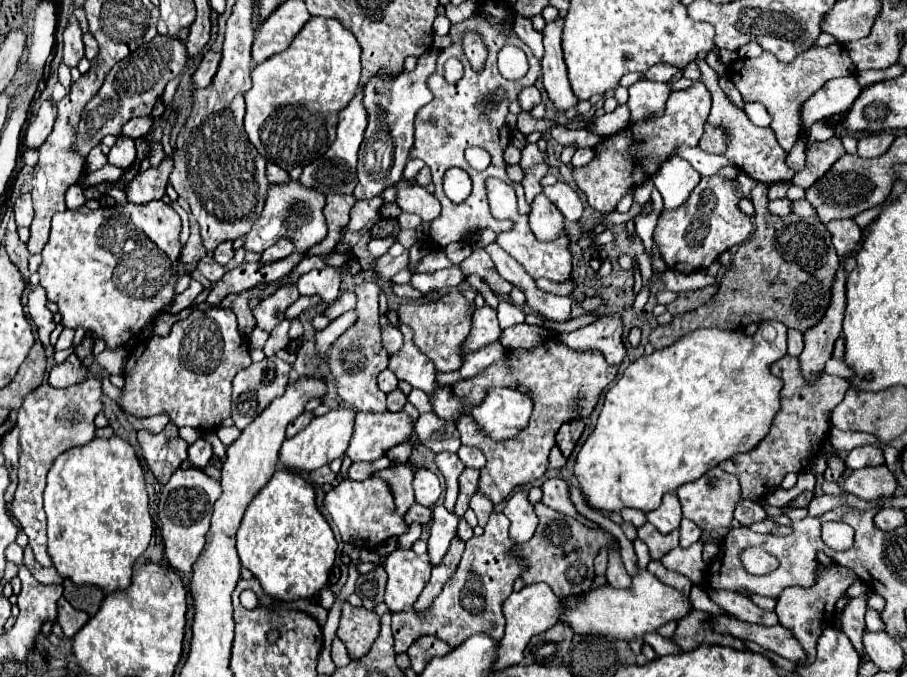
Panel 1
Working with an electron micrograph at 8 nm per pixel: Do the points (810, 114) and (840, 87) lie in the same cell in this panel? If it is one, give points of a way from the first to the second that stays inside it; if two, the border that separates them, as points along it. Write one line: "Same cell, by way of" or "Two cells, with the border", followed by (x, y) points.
Same cell, by way of (817, 111)

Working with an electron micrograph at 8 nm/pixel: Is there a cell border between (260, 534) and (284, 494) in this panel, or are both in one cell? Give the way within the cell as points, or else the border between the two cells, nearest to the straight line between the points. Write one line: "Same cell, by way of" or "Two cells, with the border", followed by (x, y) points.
Same cell, by way of (280, 530)

